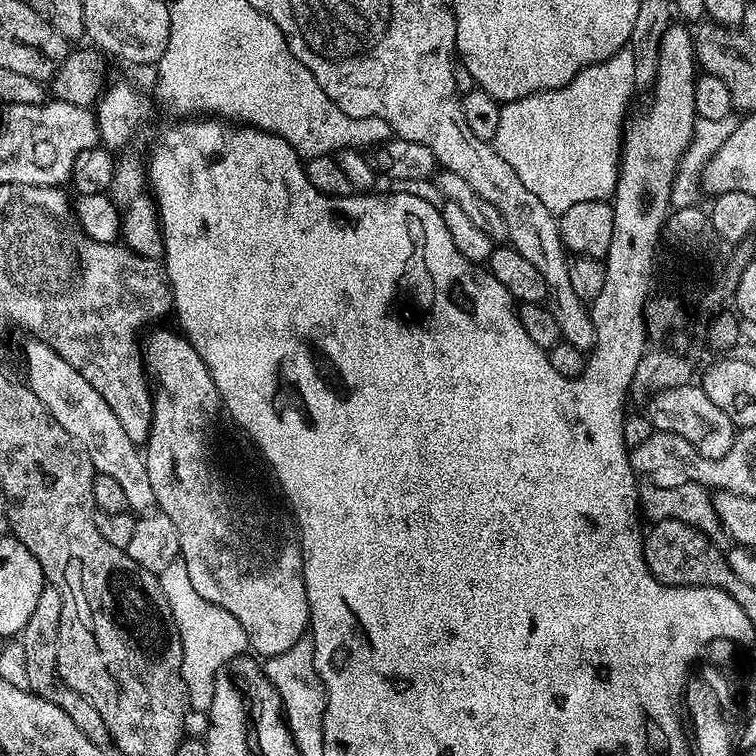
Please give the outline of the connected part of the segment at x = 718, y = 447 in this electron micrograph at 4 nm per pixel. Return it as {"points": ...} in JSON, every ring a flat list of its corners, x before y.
{"points":[[693,382,668,388,666,391,655,393,649,402,646,412,655,429,682,436,695,448,695,452,699,456,718,459,730,450,736,435,736,427,730,422,729,415,723,413,707,397,701,385]]}

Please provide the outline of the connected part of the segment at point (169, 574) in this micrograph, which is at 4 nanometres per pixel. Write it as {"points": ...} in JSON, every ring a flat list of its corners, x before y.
{"points":[[178,558,170,562,170,566,159,573,159,578,162,594,166,594,166,602,182,642,182,678,188,691,188,707,193,713,207,713,210,702,214,702,214,682,218,674,231,660,249,651,248,635,246,630,242,630,242,622,238,622,230,610,222,610,222,606,214,606,214,602,206,602,206,598,194,590,183,560]]}

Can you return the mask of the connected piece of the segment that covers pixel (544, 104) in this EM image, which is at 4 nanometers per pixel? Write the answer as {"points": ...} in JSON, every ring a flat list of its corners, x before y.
{"points":[[625,46,610,58,594,66,586,66,566,86,535,92,526,98,507,101,500,109,496,153,518,174,526,190,554,214,570,210,578,202,608,200,616,191,620,177,620,145,624,135,628,103,637,91,634,78,634,52]]}

